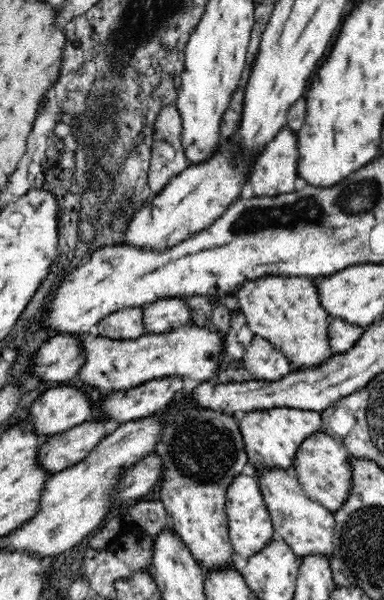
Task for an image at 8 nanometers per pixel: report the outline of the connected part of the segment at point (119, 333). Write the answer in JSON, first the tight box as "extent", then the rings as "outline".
{"extent":[96,308,144,340],"outline":[[[143,308],[118,310],[96,324],[101,337],[112,340],[136,340],[144,330]]]}

